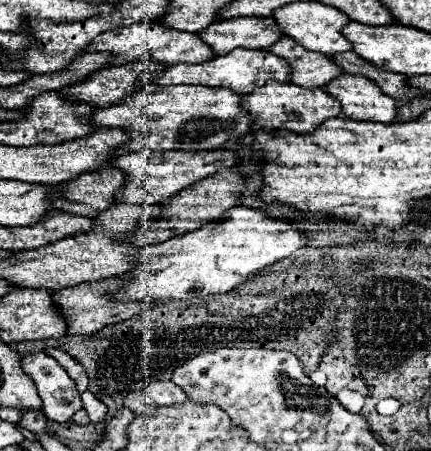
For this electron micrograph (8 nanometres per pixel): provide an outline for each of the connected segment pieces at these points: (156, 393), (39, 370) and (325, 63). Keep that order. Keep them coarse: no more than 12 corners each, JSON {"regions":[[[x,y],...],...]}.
{"regions":[[[173,381],[147,383],[145,391],[161,407],[187,401]],[[47,353],[19,355],[43,413],[69,421],[83,409],[67,371]],[[287,35],[271,53],[287,59],[291,83],[325,87],[343,75],[327,55],[303,49]]]}

